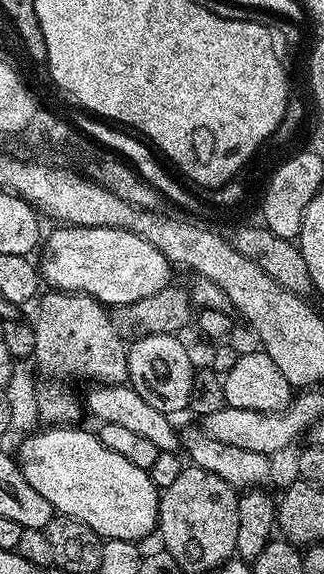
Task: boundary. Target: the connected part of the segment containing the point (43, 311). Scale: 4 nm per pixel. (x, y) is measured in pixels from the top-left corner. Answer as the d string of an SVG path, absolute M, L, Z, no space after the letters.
M55 289L46 293L37 299L38 315L32 318L36 332L33 361L37 369L46 374L59 374L62 378L91 378L94 384L116 386L125 383L128 342L119 334L111 311L90 294Z

